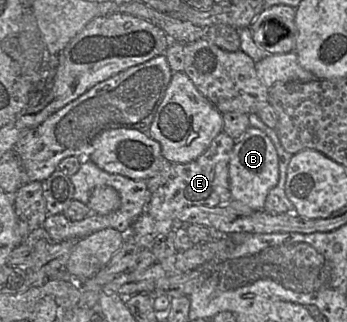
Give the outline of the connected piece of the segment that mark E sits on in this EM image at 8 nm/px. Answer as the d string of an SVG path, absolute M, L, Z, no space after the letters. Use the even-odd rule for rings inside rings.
M222 131L197 159L189 163L172 163L168 180L152 193L144 212L125 234L126 239L133 240L141 249L151 250L155 243L175 229L177 215L183 208L224 206L233 200L229 185L229 161L235 142Z

